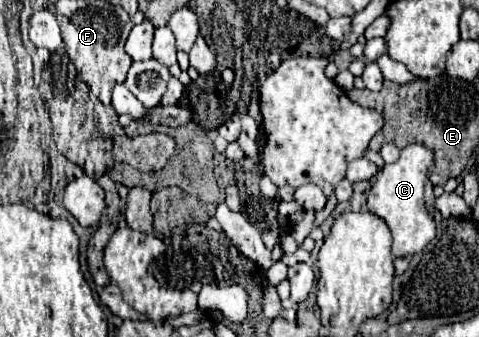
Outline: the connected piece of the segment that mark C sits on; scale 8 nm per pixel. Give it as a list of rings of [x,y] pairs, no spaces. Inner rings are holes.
[[[411,143],[401,151],[401,157],[379,169],[375,183],[367,195],[367,207],[391,229],[393,235],[393,255],[409,257],[427,247],[435,239],[435,221],[433,221],[433,185],[429,183],[429,171],[433,169],[433,153],[421,143]]]

